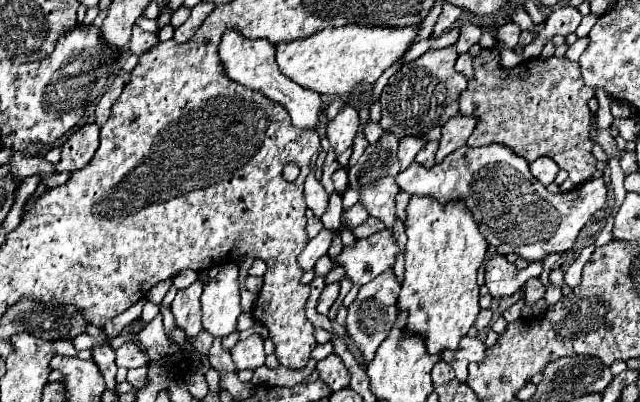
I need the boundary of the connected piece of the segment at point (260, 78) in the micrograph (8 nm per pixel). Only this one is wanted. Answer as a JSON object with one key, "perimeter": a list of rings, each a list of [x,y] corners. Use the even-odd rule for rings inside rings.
{"perimeter":[[[227,31],[221,39],[219,45],[219,57],[225,65],[227,75],[233,81],[239,81],[241,85],[255,89],[259,93],[263,93],[267,99],[277,101],[279,105],[283,105],[291,117],[293,127],[297,129],[311,129],[315,131],[317,123],[319,123],[319,113],[321,113],[321,95],[315,95],[315,91],[307,91],[305,87],[299,87],[295,81],[287,79],[275,61],[275,45],[271,45],[265,39],[245,39],[241,33],[237,31]]]}

